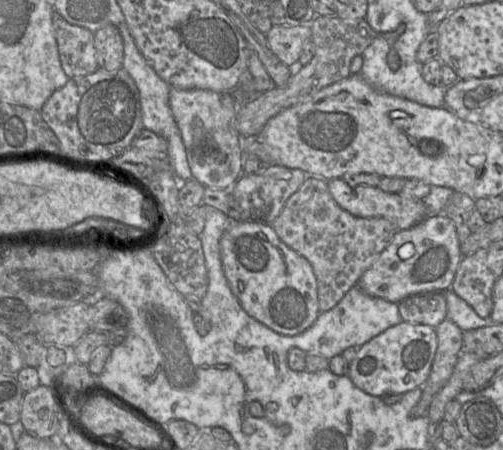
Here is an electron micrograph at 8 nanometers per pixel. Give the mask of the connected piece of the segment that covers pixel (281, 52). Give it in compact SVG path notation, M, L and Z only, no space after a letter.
M309 24L297 26L275 26L266 38L273 53L286 65L298 62L304 43L312 39Z

